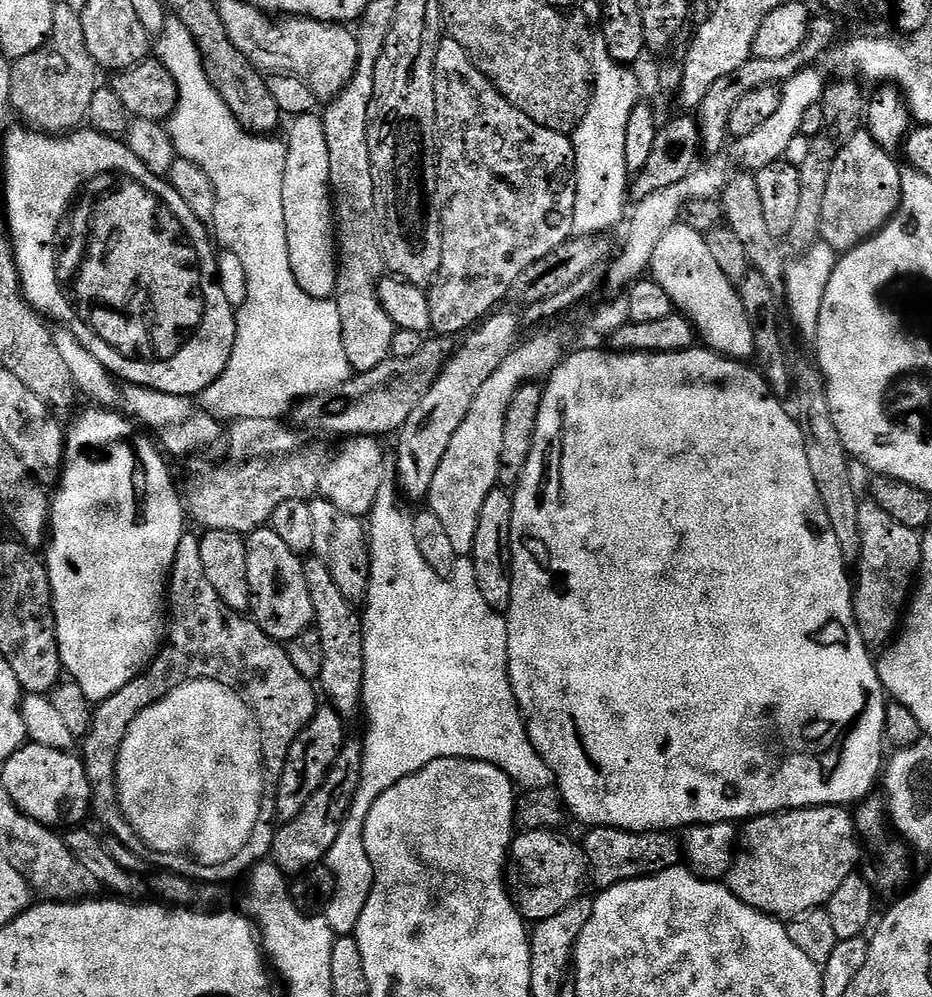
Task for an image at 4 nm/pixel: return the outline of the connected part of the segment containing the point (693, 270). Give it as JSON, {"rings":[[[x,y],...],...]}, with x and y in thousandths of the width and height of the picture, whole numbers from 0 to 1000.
{"rings":[[[727,223],[719,231],[715,231],[715,235],[710,235],[710,243],[706,243],[706,251],[702,251],[697,270],[698,280],[706,282],[710,291],[719,295],[722,310],[731,317],[738,318],[738,322],[747,328],[750,340],[763,352],[771,353],[774,357],[780,357],[782,361],[806,362],[811,356],[807,324],[803,322],[803,316],[796,307],[796,299],[791,286],[783,279],[779,279],[779,275],[775,275],[775,270],[763,257],[755,239],[756,234],[741,230],[733,223]]]}

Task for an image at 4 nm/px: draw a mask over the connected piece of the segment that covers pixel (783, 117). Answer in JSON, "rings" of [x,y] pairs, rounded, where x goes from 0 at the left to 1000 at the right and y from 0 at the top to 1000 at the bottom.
{"rings":[[[879,67],[863,68],[852,78],[841,81],[837,88],[837,101],[835,110],[823,122],[818,122],[809,134],[800,134],[789,141],[790,160],[794,163],[795,170],[802,171],[808,175],[817,173],[826,162],[838,159],[843,154],[843,146],[848,144],[849,139],[858,135],[861,126],[861,116],[869,107],[879,105],[880,100],[884,97],[886,79],[879,72]]]}

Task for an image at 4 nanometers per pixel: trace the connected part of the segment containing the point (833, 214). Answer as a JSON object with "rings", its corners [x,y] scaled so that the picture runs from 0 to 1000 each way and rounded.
{"rings":[[[930,130],[917,132],[903,146],[891,171],[886,199],[882,203],[880,241],[898,255],[920,249],[952,227],[966,206],[967,165],[961,165],[958,153],[942,147]]]}

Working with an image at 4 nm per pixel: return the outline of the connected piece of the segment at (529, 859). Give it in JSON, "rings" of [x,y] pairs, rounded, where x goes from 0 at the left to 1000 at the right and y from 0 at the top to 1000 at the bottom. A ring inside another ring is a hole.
{"rings":[[[600,834],[558,835],[550,842],[547,852],[548,862],[554,863],[558,875],[562,878],[562,895],[567,900],[560,903],[560,918],[563,924],[578,925],[586,921],[594,921],[607,909],[623,902],[627,883],[632,882],[631,862],[627,860],[627,852]]]}

